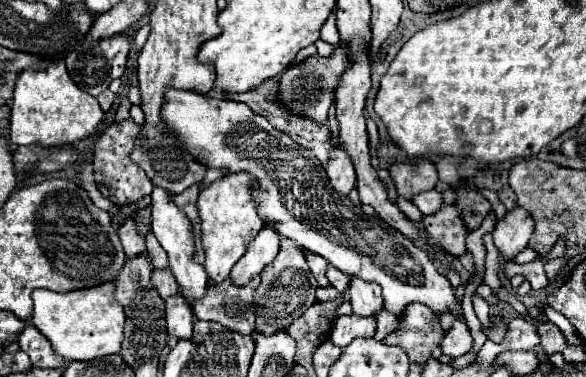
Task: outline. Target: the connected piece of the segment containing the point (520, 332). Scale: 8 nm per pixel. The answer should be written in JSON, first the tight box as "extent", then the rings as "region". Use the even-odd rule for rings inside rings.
{"extent":[501,317,539,351],"region":[[[515,317],[509,327],[507,327],[507,335],[505,341],[501,343],[507,349],[519,351],[519,349],[533,349],[535,345],[539,345],[539,335],[535,325],[531,325],[527,319],[523,317]]]}

